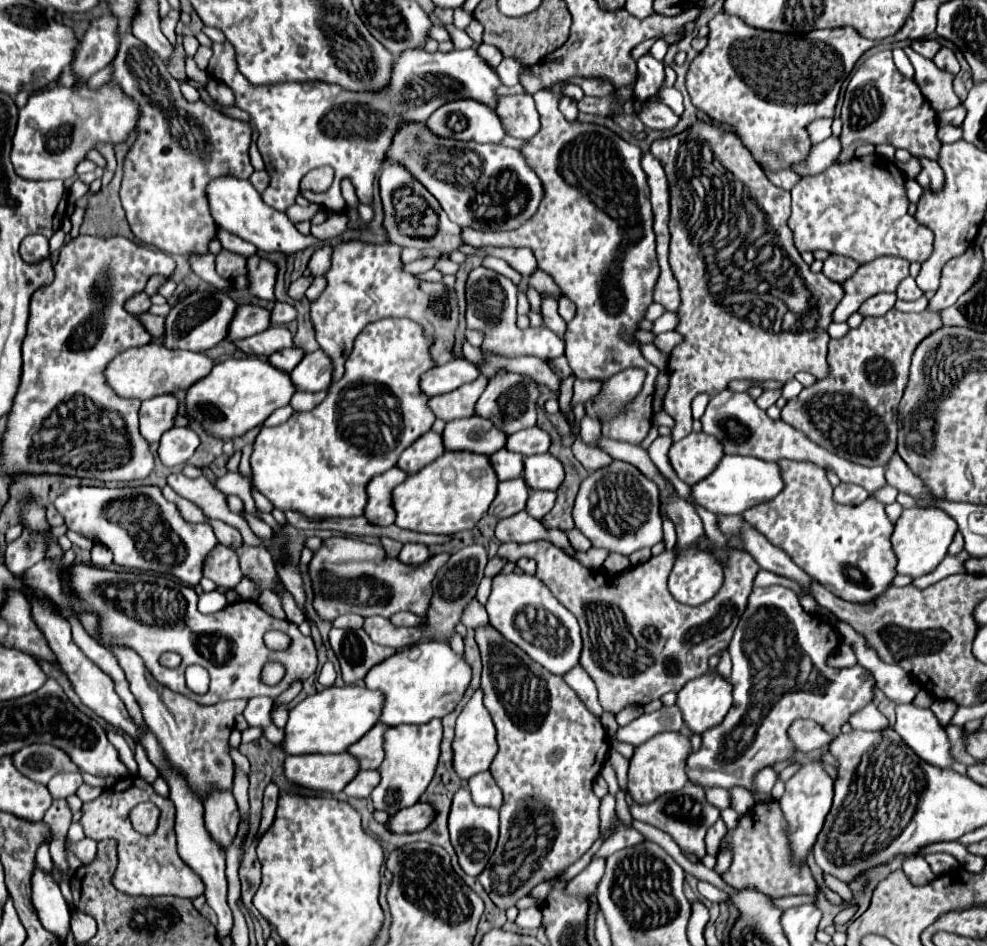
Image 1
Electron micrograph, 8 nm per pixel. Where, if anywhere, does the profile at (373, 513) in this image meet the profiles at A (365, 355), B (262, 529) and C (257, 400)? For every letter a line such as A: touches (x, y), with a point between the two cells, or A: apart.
A: touches (369, 482)
B: apart
C: apart

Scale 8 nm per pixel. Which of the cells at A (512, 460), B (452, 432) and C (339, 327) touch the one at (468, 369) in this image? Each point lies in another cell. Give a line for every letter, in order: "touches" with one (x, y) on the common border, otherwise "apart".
A: apart
B: apart
C: touches (446, 362)

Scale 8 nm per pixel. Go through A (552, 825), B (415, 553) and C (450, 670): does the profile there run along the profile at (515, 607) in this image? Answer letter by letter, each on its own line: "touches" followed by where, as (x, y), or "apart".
A: touches (524, 652)
B: apart
C: apart

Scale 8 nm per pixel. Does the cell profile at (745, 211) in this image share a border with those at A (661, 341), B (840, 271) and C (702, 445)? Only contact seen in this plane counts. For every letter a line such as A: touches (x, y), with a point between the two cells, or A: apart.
A: touches (679, 342)
B: touches (830, 279)
C: touches (682, 438)

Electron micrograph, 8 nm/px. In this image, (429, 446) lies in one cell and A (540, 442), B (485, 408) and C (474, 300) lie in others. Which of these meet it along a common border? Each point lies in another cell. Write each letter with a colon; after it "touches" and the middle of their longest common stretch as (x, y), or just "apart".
A: apart
B: apart
C: apart

